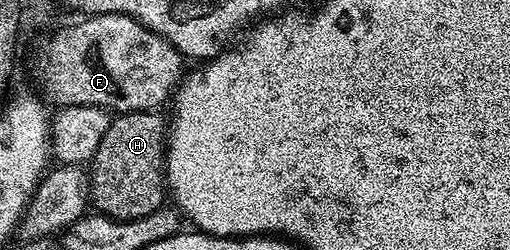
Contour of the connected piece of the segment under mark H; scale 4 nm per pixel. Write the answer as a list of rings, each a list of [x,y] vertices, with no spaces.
[[[128,111],[116,114],[110,120],[108,131],[97,145],[96,153],[89,162],[90,170],[93,172],[89,179],[89,195],[98,214],[123,222],[151,215],[157,208],[164,206],[165,136],[168,131],[169,127],[164,116],[162,119],[155,111]]]

